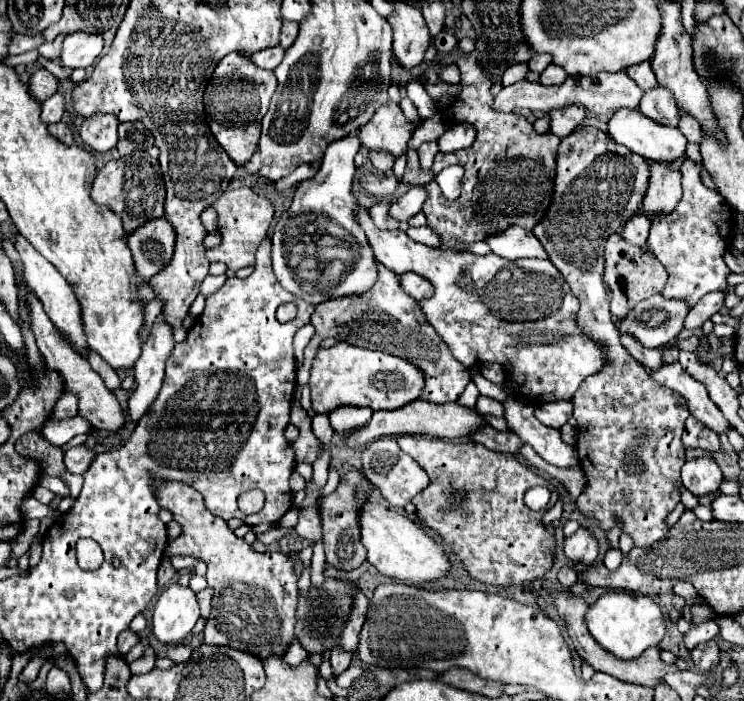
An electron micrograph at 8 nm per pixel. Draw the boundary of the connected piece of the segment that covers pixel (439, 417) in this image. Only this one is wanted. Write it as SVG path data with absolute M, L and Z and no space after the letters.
M418 398L418 400L398 408L398 410L378 410L378 412L374 412L372 420L366 426L362 426L362 430L354 430L354 434L348 434L344 438L344 444L348 448L362 448L362 446L368 446L368 442L374 442L378 438L398 436L398 434L428 434L432 438L464 440L484 424L486 422L472 408L466 408L466 406L460 406L460 404L438 406L438 404L432 404L432 402L426 402L426 400Z

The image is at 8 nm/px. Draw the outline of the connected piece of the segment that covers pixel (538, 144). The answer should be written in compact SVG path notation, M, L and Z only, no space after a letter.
M458 56L456 64L462 72L462 80L458 84L444 84L438 80L438 62L428 66L424 72L424 88L434 100L442 96L456 96L448 108L442 108L444 120L456 120L456 124L470 124L476 128L476 140L470 148L456 150L450 154L438 152L432 168L432 172L438 174L450 164L464 166L466 174L460 198L444 198L436 180L426 186L428 198L424 202L422 212L428 218L428 226L442 236L442 248L448 252L460 252L466 244L474 240L484 240L488 234L500 232L508 226L524 226L526 230L532 230L536 222L540 222L546 214L554 194L556 150L560 144L560 138L550 132L536 134L532 124L524 116L500 114L492 108L494 96L490 88L494 80L482 70L480 62L474 56Z

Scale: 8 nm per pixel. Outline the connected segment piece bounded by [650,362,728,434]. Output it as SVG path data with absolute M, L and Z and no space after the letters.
M678 362L664 364L660 370L650 372L650 376L656 382L660 382L662 386L678 392L686 400L690 414L698 422L702 422L704 426L708 426L710 430L714 430L714 432L720 434L720 432L724 432L728 428L726 418L722 416L722 412L718 410L718 406L710 400L706 386L702 382L694 380L690 374L686 374L684 368Z

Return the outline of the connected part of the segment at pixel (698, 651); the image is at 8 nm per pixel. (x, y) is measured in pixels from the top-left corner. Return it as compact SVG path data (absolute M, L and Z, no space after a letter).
M714 640L698 644L696 648L690 650L690 660L692 660L696 670L710 672L720 660L720 648L718 648L718 644Z

